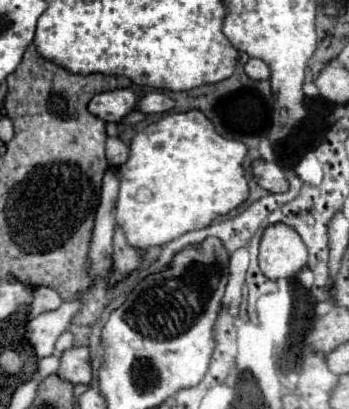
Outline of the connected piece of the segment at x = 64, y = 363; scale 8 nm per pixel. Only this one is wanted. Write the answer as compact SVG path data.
M71 347L63 351L57 375L71 383L91 383L93 371L89 347Z

